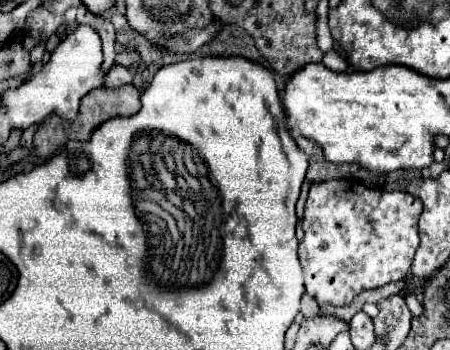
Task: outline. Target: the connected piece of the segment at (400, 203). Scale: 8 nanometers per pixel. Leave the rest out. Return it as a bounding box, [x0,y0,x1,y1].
[298,180,422,306]

